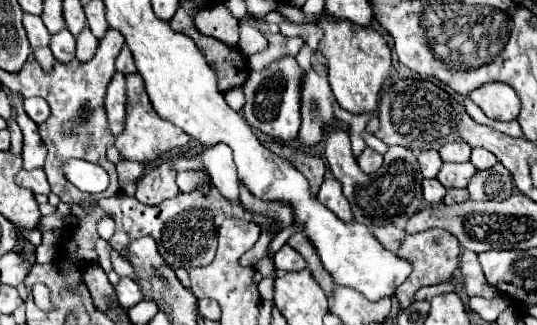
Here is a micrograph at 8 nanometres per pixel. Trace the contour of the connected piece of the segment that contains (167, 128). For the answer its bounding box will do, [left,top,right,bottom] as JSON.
[115,73,189,163]

